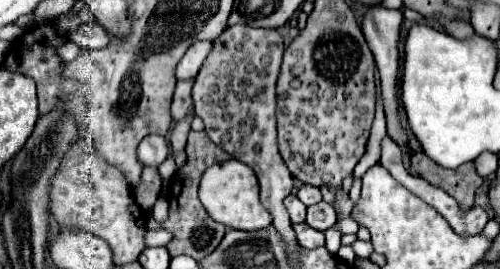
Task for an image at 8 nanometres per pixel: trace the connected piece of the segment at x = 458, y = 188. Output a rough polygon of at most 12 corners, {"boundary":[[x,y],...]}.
{"boundary":[[425,153],[411,155],[411,173],[445,189],[463,211],[483,185],[473,163],[443,169]]}

